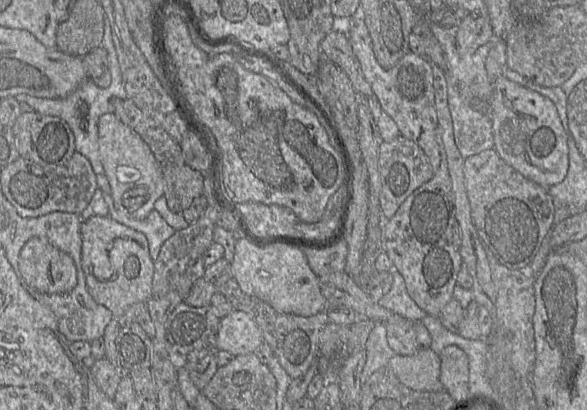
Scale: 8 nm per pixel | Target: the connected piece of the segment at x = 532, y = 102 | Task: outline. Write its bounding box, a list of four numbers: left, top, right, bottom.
[491,76,569,187]

